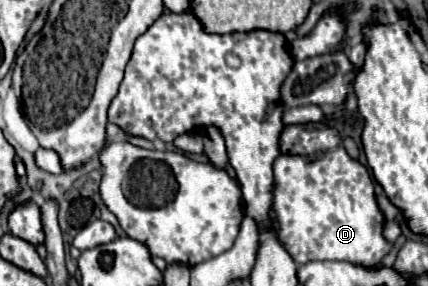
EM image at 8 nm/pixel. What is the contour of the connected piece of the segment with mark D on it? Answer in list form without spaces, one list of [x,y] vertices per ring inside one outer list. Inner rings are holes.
[[[336,147],[312,157],[280,155],[274,161],[274,211],[280,227],[280,241],[298,265],[314,261],[314,257],[318,257],[374,267],[392,251],[392,243],[382,235],[384,215],[376,203],[370,171],[360,161],[352,159],[344,147]]]

